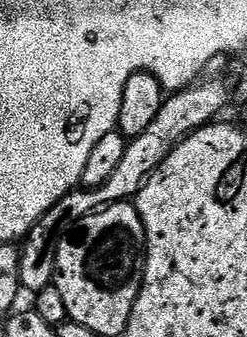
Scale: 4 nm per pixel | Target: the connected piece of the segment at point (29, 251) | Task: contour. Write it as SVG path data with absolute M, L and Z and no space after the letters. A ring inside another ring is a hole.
M209 78L188 86L185 90L171 93L163 101L160 112L156 120L152 120L148 132L144 132L139 138L129 139L124 152L124 160L120 160L120 168L112 172L112 180L108 180L103 186L97 188L79 188L72 191L34 224L20 246L22 251L20 280L23 291L37 292L48 288L53 283L58 241L64 237L64 231L67 228L73 228L77 222L84 220L84 216L93 214L95 210L100 210L103 206L133 199L152 176L152 172L156 172L156 168L164 164L172 148L176 148L189 134L196 132L201 126L209 126L221 115L218 113L230 102L230 90L226 87L224 79Z

